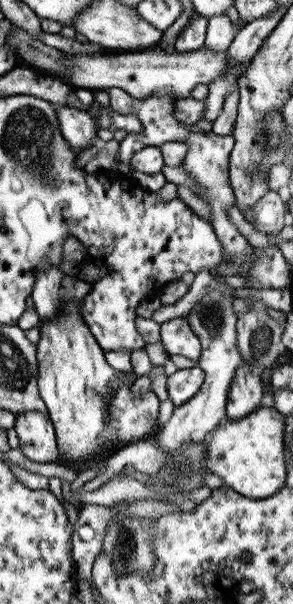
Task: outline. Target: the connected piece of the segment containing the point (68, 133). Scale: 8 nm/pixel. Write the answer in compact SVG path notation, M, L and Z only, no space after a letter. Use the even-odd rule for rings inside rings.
M58 105L56 117L62 137L69 146L78 149L89 149L97 136L96 125L89 112L73 106Z

